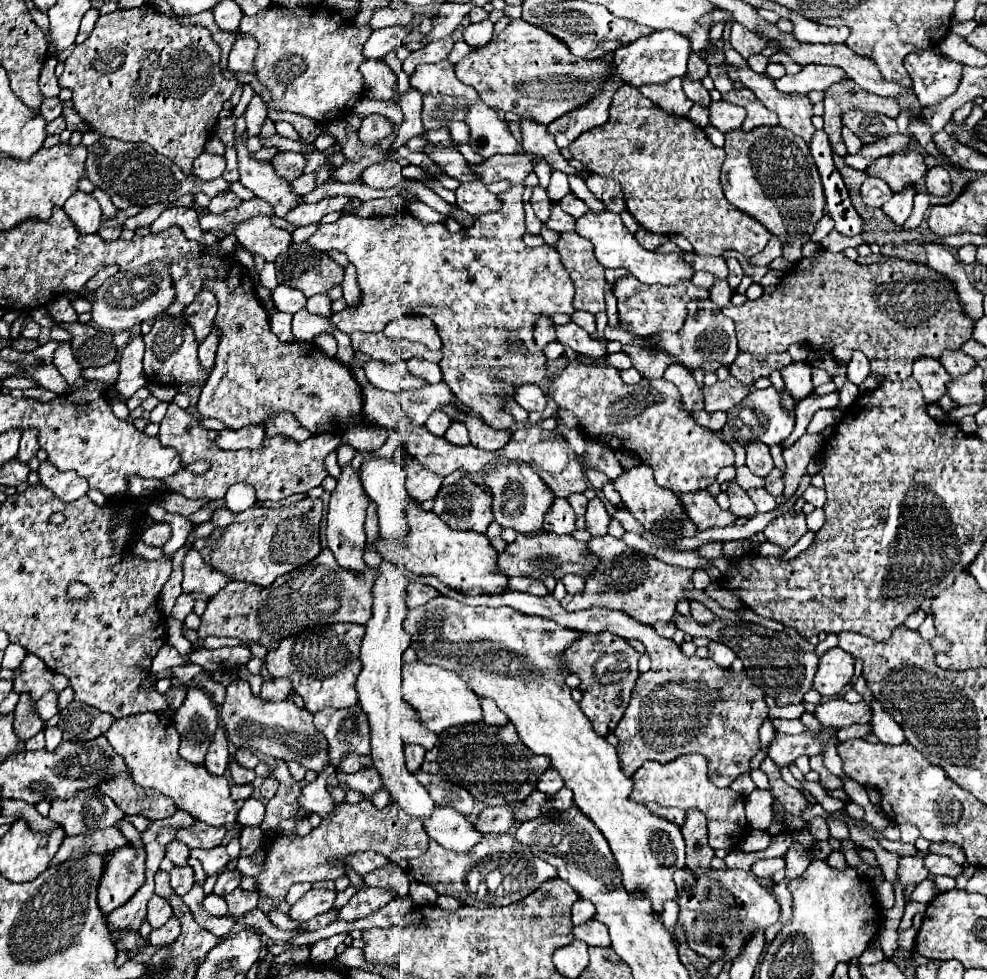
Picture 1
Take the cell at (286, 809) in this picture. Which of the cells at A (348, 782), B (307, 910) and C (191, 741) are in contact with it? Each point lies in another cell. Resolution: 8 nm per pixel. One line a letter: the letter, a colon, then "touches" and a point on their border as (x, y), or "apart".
A: apart
B: apart
C: apart

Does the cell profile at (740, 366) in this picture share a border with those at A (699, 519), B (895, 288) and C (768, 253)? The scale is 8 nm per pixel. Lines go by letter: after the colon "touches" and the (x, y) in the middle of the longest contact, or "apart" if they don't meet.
A: apart
B: touches (751, 355)
C: apart

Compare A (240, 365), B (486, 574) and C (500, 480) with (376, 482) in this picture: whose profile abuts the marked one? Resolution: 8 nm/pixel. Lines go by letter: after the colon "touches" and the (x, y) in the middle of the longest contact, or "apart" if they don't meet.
A: apart
B: touches (406, 523)
C: apart

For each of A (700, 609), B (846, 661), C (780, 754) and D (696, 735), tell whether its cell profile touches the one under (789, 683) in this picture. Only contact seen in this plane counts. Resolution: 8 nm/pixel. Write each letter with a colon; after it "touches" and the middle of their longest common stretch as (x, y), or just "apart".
A: touches (702, 623)
B: touches (816, 671)
C: apart
D: touches (753, 683)

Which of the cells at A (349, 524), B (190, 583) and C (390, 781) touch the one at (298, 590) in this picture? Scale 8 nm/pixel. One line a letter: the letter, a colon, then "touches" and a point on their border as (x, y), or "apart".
A: touches (344, 568)
B: touches (220, 590)
C: touches (371, 597)

